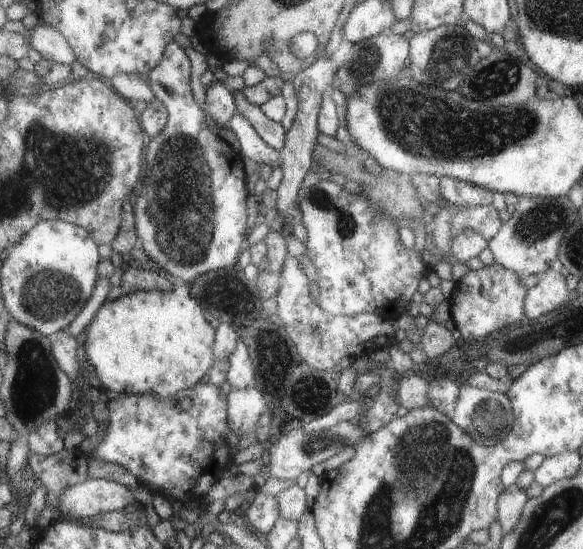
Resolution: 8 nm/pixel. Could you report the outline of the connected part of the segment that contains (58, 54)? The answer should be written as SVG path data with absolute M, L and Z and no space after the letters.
M38 24L29 30L32 48L36 49L44 59L58 64L72 66L77 58L70 42L54 28L46 24Z

